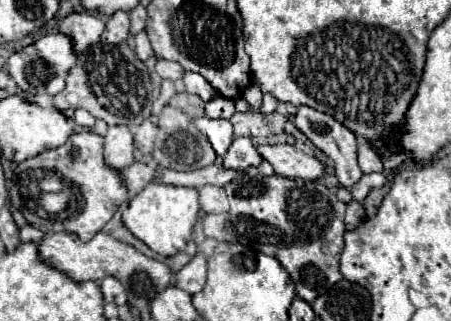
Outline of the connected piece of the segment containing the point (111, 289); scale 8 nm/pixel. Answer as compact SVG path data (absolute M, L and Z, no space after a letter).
M115 277L103 279L101 291L103 291L103 295L105 295L105 301L115 301L117 305L125 305L125 303L127 303L127 293L125 293L123 285L121 285Z

